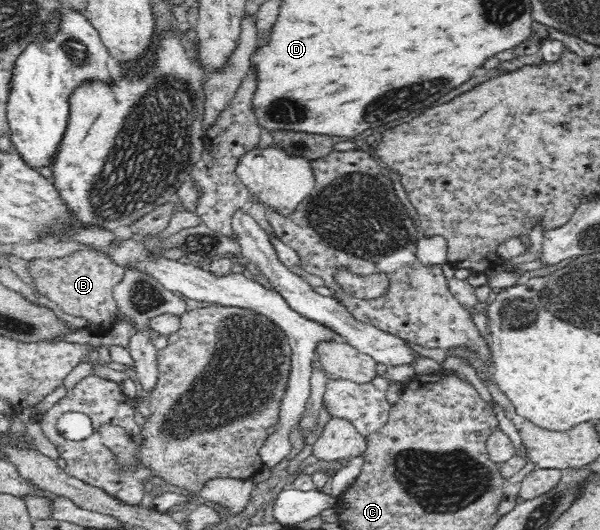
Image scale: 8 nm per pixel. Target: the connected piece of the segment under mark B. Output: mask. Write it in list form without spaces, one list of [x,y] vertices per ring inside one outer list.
[[[77,250],[70,255],[62,258],[38,258],[26,260],[26,269],[38,289],[38,293],[46,299],[50,299],[52,303],[60,306],[60,309],[68,315],[74,317],[84,317],[88,321],[87,329],[98,335],[106,335],[108,331],[112,331],[114,323],[119,322],[118,313],[120,306],[116,302],[116,298],[112,291],[116,285],[124,279],[125,270],[117,265],[114,265],[106,256],[92,250]]]

